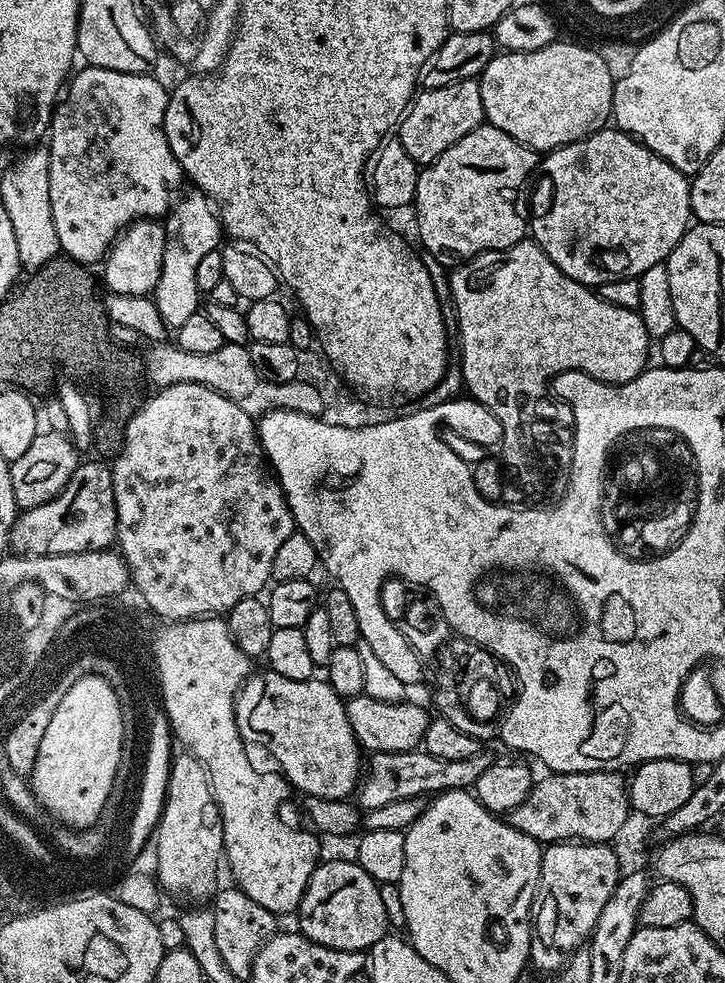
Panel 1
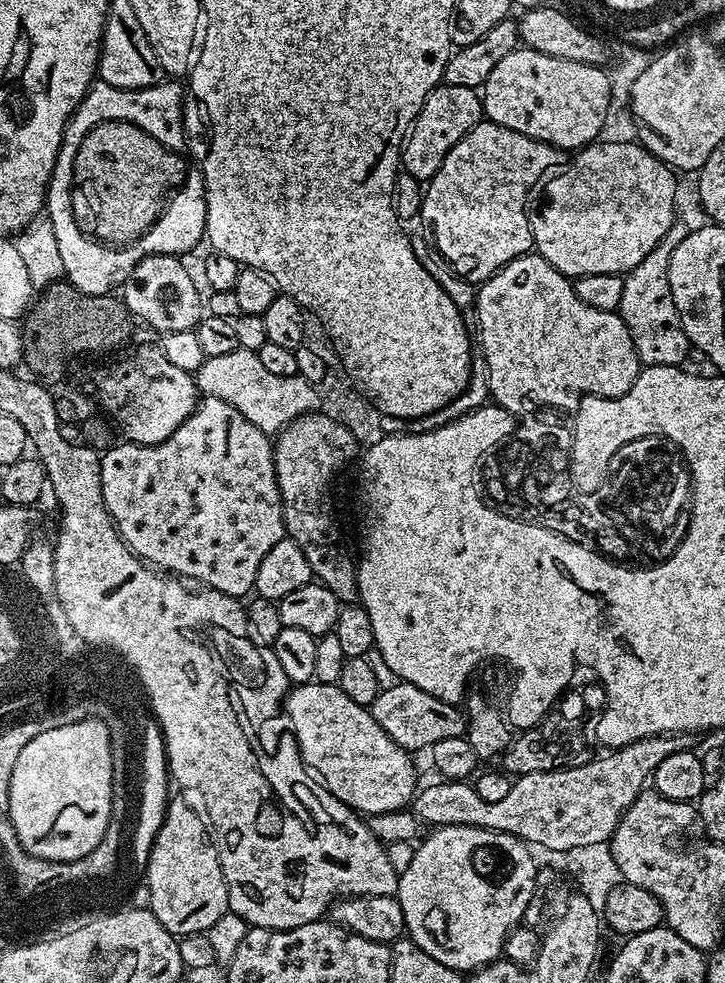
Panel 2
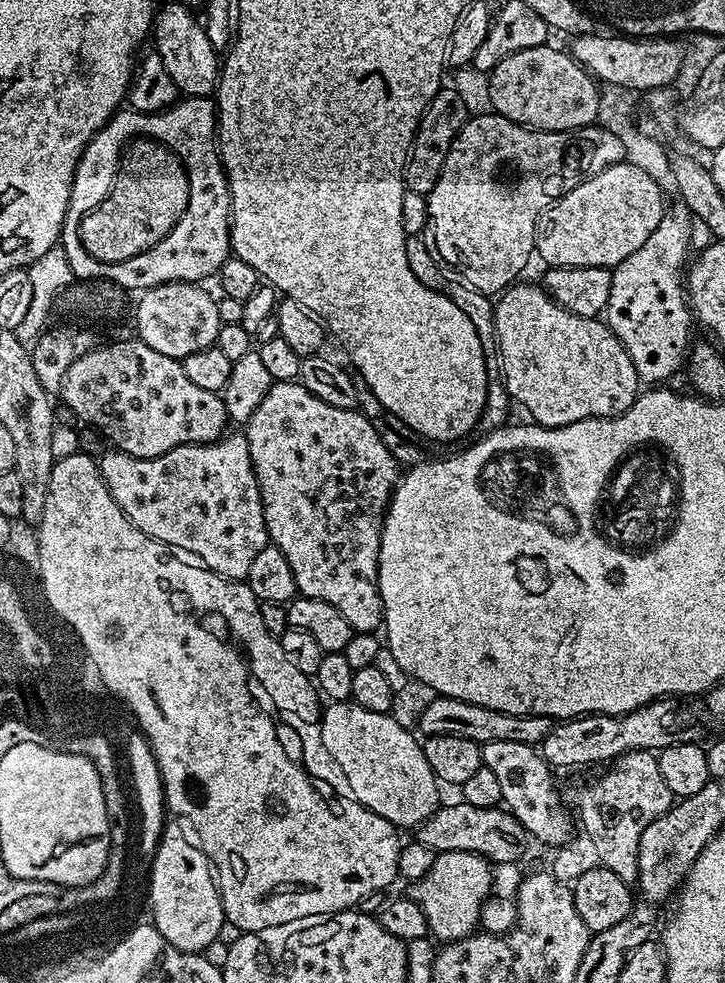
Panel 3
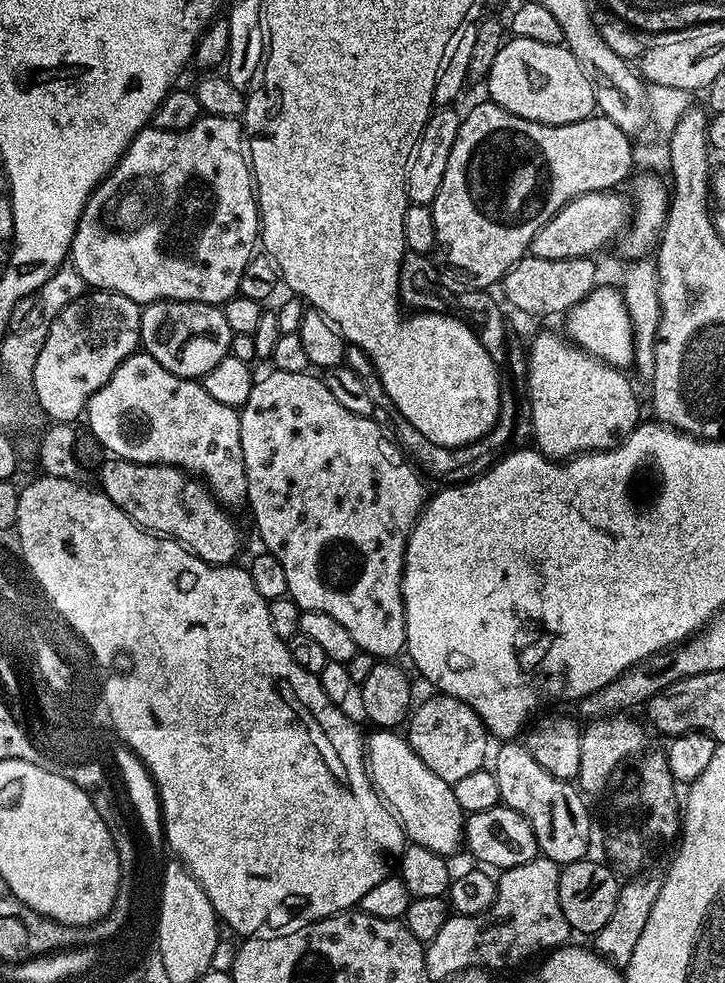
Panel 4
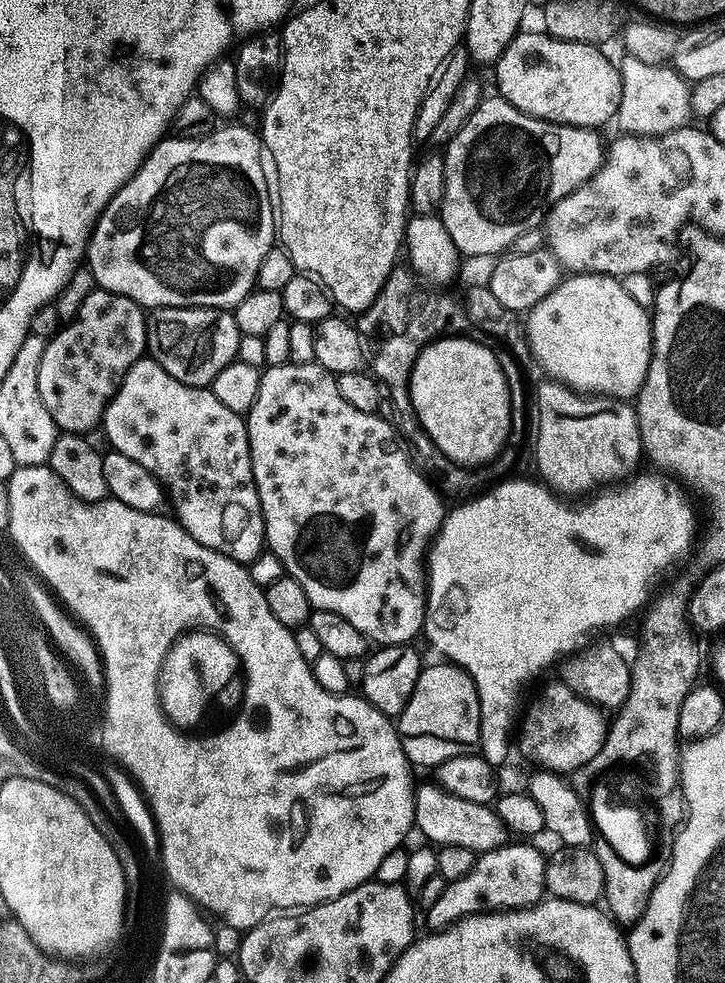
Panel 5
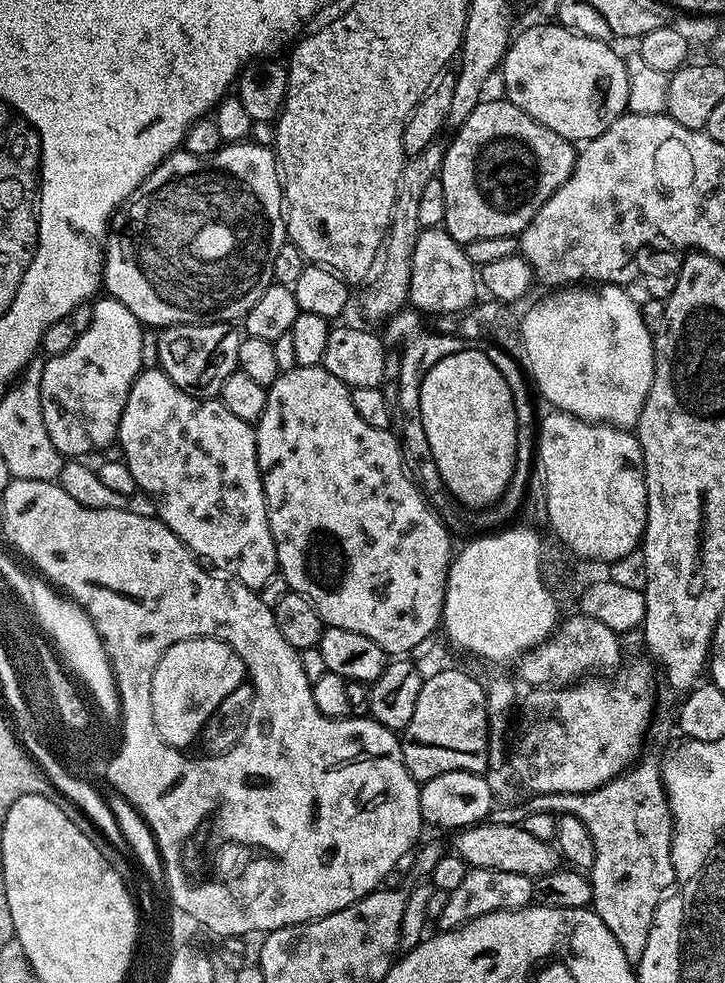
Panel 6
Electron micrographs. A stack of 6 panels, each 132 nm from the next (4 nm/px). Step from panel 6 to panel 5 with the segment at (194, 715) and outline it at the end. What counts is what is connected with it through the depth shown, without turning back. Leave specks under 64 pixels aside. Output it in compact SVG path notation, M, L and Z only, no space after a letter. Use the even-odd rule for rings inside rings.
M212 632L208 636L192 636L186 638L178 644L178 648L172 652L170 660L166 662L166 672L164 672L164 698L166 702L156 702L160 716L164 718L164 724L174 732L174 734L188 734L188 732L176 732L180 726L192 724L208 696L214 690L248 690L250 688L250 676L248 676L248 666L238 648L232 644L232 640L224 632Z

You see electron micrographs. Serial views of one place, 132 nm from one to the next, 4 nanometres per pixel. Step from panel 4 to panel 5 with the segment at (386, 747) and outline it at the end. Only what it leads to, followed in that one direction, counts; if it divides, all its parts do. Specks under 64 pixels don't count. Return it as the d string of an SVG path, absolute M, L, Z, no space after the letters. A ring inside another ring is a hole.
M429 782L415 789L416 822L418 832L425 836L432 846L445 844L448 848L465 848L471 854L493 852L505 842L506 829L500 823L500 817L487 804L466 802L457 796L451 796L445 788L435 782Z

